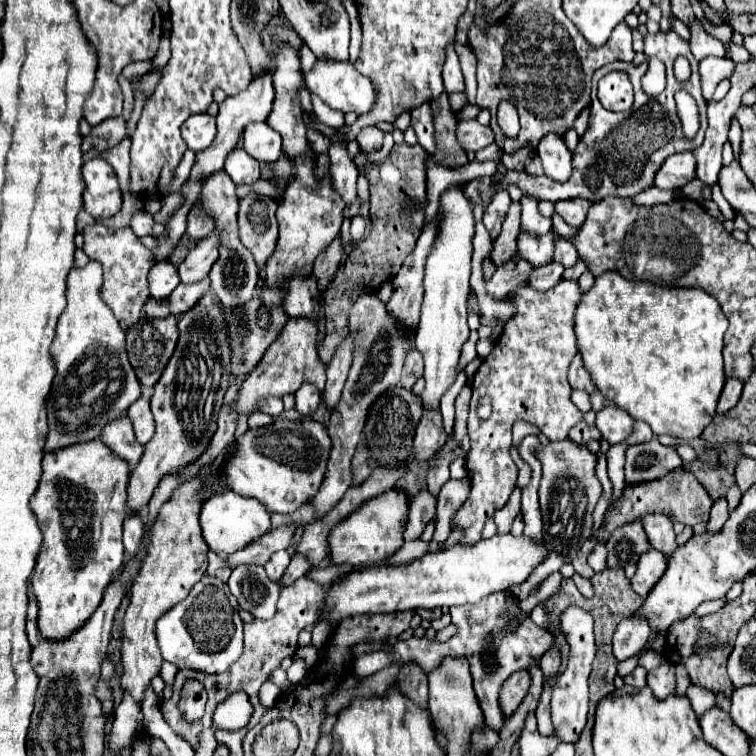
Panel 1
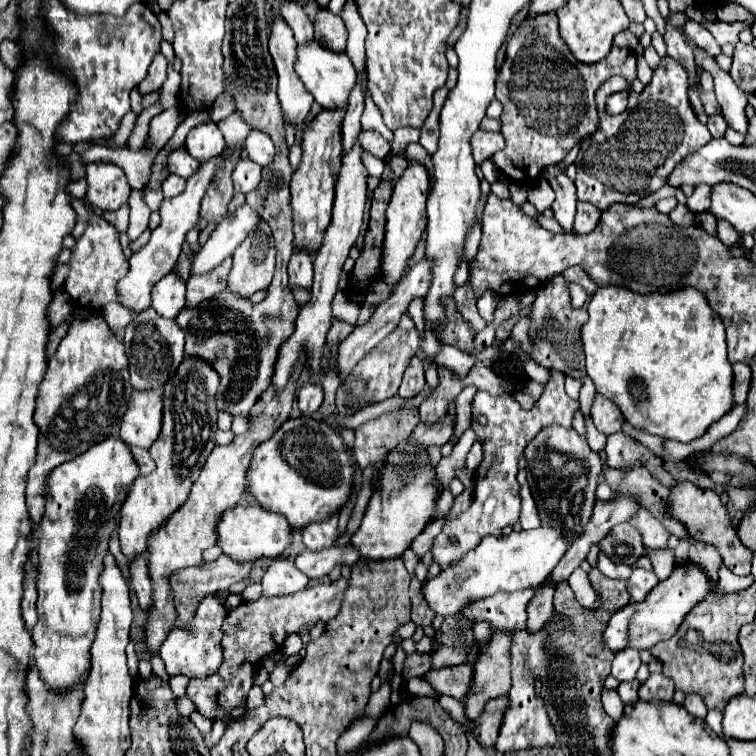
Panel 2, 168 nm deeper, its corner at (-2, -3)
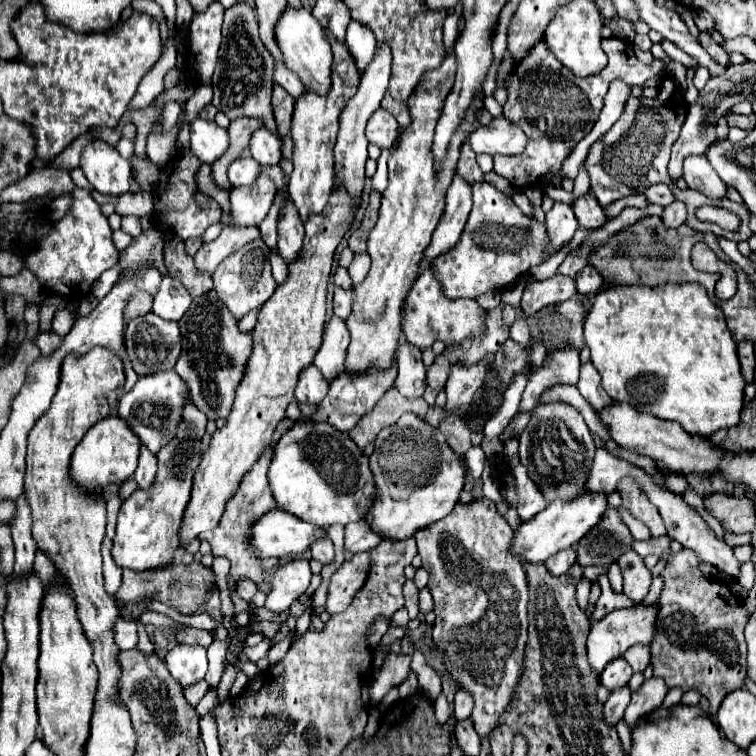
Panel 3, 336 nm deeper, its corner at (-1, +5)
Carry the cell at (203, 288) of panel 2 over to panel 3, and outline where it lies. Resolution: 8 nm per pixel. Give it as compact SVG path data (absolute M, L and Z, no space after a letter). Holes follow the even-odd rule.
M257 226L223 228L221 234L213 242L203 244L199 248L199 252L195 256L195 266L199 270L207 272L207 274L213 274L221 260L225 260L227 256L231 256L233 252L237 252L245 244L253 242L255 238L259 238L259 228Z

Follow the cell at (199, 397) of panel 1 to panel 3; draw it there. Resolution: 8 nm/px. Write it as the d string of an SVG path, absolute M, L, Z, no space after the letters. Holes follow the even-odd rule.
M193 402L185 406L183 420L177 428L175 440L169 442L169 446L161 448L159 452L159 470L153 482L153 488L149 492L135 490L121 506L119 520L117 520L117 532L113 538L113 560L119 568L129 568L135 572L143 570L157 570L165 568L175 560L175 552L181 548L179 542L179 528L183 520L183 512L187 508L189 496L191 496L191 480L193 472L201 460L199 456L199 442L205 434L207 418L203 412L199 412Z

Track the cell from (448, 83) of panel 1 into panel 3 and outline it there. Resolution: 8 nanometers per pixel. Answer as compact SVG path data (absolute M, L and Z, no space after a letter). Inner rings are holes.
M445 52L445 60L439 68L425 72L421 84L417 84L413 96L409 96L411 124L401 130L399 144L387 160L389 186L381 196L379 220L367 238L367 254L371 256L371 268L367 278L353 288L353 310L345 320L351 344L345 358L345 372L361 374L369 368L387 370L393 364L397 346L401 342L401 312L411 284L419 276L419 264L423 260L425 248L431 244L433 230L437 228L445 210L445 192L455 176L455 166L459 160L459 148L465 138L479 128L479 112L483 110L485 95L475 92L473 104L465 112L465 120L459 124L457 132L449 142L447 154L441 160L441 170L435 168L433 160L433 132L441 116L447 94L455 82L455 54Z

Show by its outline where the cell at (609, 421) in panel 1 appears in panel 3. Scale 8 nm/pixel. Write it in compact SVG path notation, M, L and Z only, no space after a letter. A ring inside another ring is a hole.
M591 362L581 364L577 390L581 392L581 396L585 396L585 400L593 406L595 412L599 412L599 408L605 408L611 404L611 398L607 396L607 392L601 386L601 376Z

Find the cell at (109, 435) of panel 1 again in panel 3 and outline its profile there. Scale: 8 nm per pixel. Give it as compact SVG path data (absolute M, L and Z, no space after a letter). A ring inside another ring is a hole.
M143 446L141 456L139 456L139 466L133 474L137 480L137 486L147 490L155 480L155 472L157 472L157 458L153 458L153 454Z

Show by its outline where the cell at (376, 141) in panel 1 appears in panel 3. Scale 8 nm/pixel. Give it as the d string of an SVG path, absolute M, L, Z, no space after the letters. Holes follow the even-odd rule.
M379 108L367 122L367 138L379 148L391 148L399 136L399 130L397 120L385 108Z

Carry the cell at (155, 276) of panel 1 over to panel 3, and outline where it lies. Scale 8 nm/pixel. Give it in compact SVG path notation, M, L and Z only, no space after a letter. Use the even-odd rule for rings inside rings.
M165 276L159 292L155 294L153 312L163 320L179 322L183 314L189 310L189 306L191 306L191 296L187 288L181 284L181 280L173 276Z

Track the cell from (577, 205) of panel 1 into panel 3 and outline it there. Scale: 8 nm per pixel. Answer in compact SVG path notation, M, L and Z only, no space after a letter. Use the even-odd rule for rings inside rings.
M593 194L579 196L573 202L573 212L575 212L575 218L579 220L581 228L595 230L595 228L601 228L607 222L605 214L601 212L601 204L593 198Z

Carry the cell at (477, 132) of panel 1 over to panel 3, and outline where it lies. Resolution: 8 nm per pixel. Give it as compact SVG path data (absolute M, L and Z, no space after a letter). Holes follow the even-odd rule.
M503 114L493 118L487 126L481 126L469 136L469 144L475 154L503 154L517 156L525 150L527 136L521 128L511 124Z

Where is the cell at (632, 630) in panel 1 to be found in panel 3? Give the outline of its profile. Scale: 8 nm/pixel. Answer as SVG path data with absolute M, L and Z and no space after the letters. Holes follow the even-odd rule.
M625 658L613 660L613 664L605 666L605 672L601 674L601 686L605 686L609 692L625 686L633 674L633 668L627 664Z

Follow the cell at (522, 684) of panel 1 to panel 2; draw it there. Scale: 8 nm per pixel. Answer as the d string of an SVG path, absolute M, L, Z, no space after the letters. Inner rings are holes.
M498 696L486 702L482 716L474 722L476 724L476 738L484 746L494 746L496 738L500 734L500 726L504 720L504 714L508 710L508 698Z

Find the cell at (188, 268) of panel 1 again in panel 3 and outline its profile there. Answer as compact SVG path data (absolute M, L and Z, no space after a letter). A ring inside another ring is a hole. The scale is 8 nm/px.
M259 172L251 186L239 186L231 190L233 226L259 226L267 216L269 206L277 194L275 182Z

